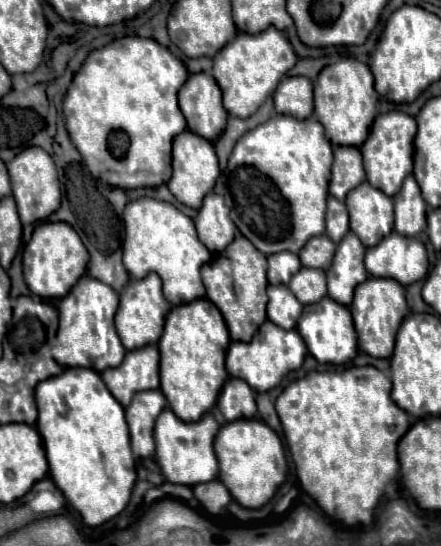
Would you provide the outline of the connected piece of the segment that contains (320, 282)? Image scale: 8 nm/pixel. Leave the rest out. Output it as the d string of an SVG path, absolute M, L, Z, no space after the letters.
M301 267L299 273L295 273L295 277L291 277L289 289L299 299L299 303L303 303L303 305L317 303L319 299L323 299L327 295L325 271Z

